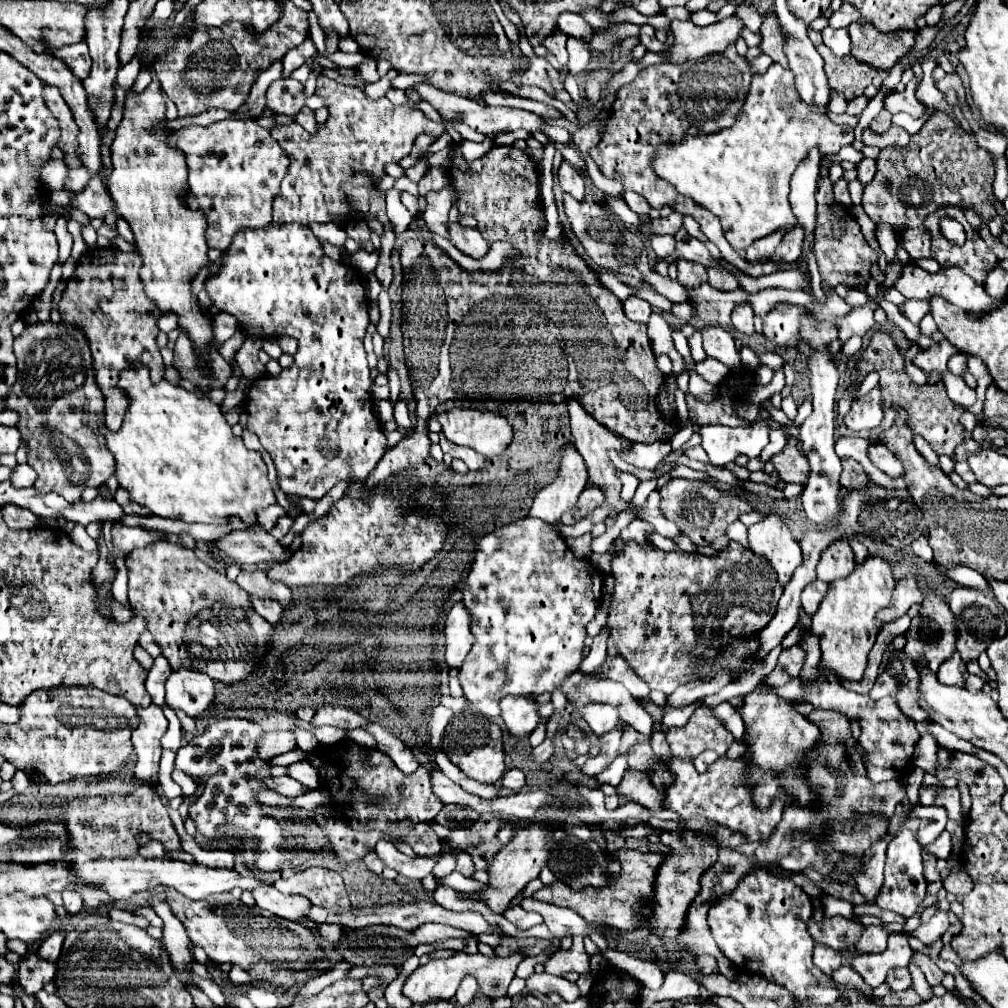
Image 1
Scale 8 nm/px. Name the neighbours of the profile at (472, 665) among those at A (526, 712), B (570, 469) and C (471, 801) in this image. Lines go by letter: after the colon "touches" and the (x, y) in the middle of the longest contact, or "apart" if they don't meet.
A: touches (511, 694)
B: touches (542, 520)
C: apart

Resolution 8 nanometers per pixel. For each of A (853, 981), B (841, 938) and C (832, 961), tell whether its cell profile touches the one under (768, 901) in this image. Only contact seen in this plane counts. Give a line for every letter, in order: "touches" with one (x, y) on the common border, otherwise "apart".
A: touches (833, 981)
B: touches (808, 930)
C: touches (816, 965)

